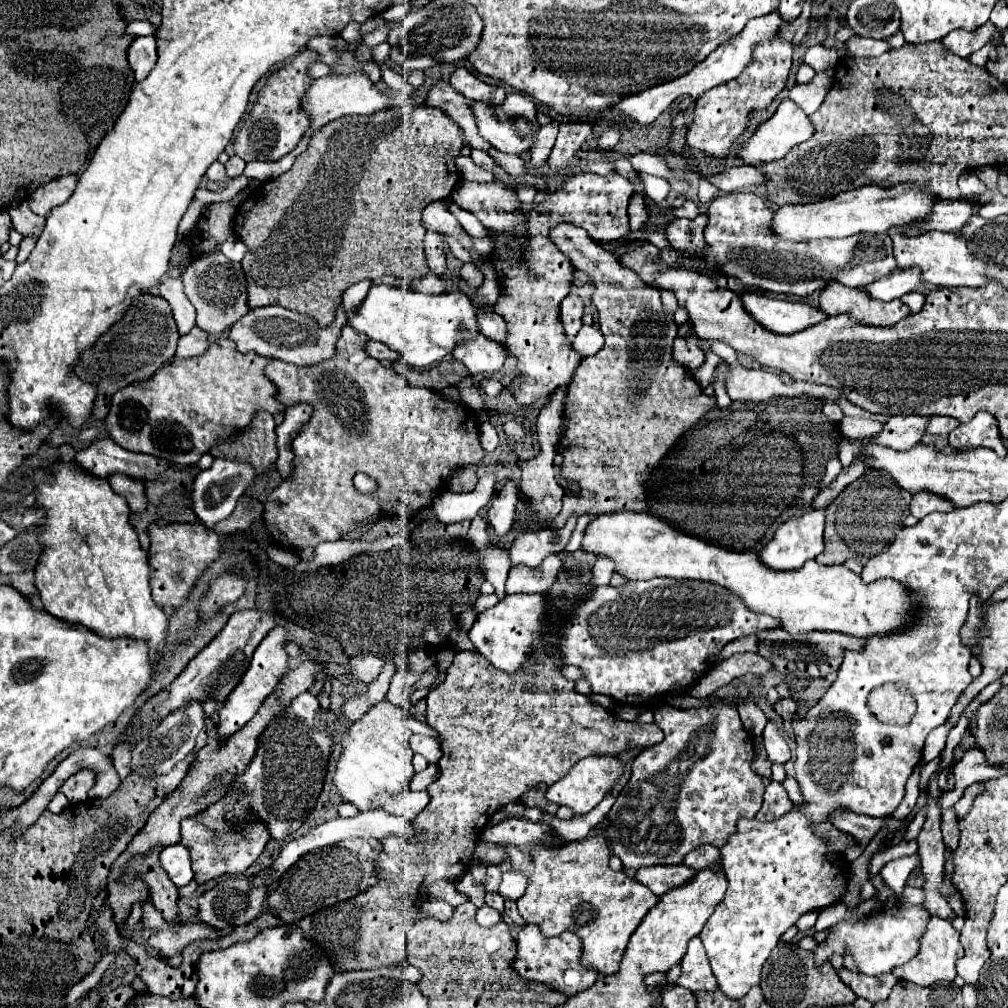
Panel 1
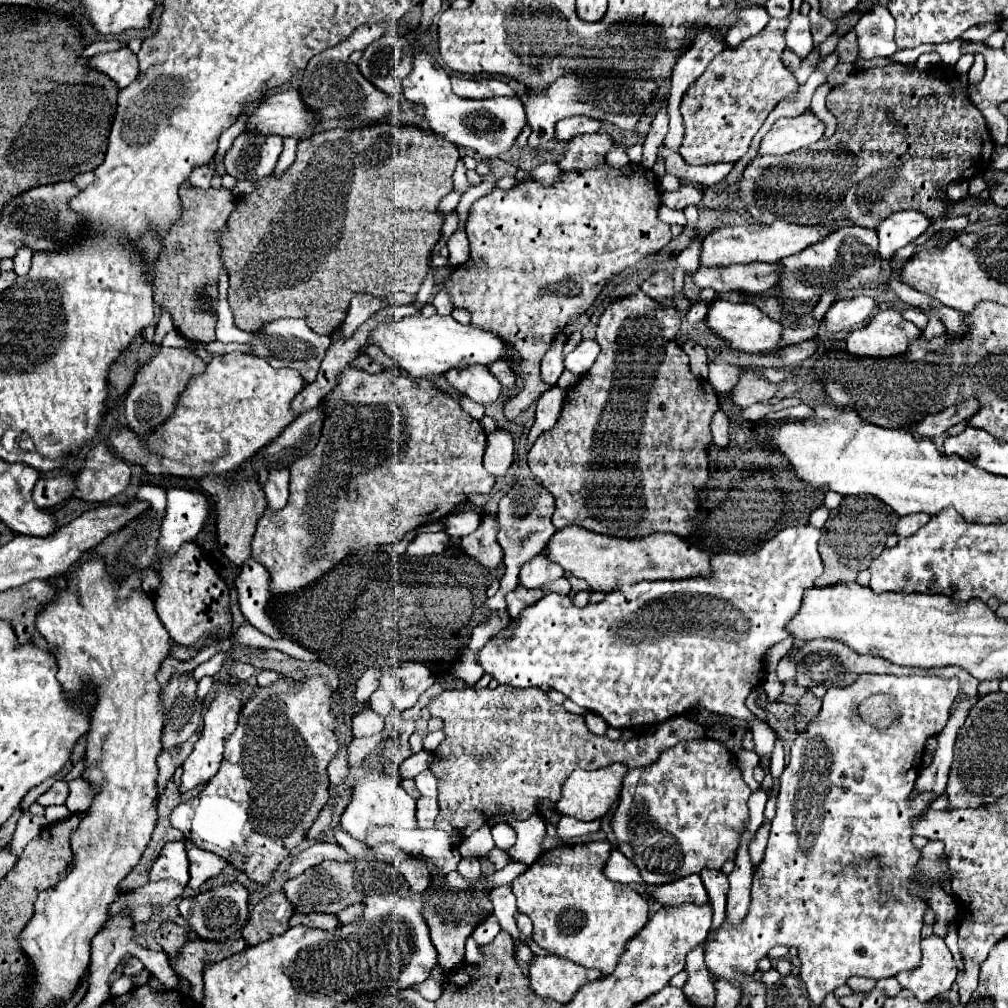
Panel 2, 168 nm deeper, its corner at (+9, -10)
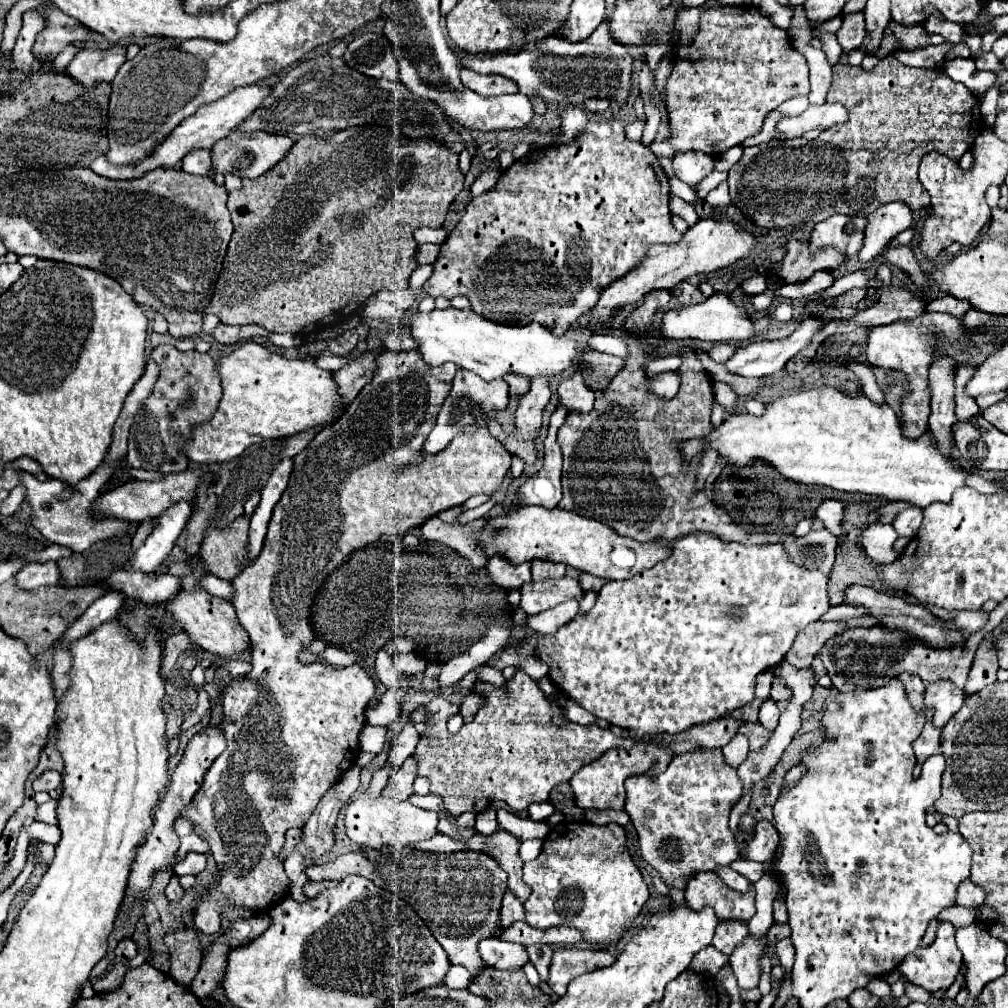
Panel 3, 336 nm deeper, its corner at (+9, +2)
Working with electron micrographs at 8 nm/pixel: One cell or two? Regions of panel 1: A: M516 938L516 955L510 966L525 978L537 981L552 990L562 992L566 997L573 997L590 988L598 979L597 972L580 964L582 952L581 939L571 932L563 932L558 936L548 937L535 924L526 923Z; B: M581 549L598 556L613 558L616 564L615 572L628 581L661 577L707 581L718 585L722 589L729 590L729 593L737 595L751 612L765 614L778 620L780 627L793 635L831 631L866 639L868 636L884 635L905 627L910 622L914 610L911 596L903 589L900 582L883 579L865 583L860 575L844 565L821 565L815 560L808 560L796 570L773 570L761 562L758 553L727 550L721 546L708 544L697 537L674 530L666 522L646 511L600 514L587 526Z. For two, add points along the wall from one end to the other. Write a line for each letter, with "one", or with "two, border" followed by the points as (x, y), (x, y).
A: one
B: one

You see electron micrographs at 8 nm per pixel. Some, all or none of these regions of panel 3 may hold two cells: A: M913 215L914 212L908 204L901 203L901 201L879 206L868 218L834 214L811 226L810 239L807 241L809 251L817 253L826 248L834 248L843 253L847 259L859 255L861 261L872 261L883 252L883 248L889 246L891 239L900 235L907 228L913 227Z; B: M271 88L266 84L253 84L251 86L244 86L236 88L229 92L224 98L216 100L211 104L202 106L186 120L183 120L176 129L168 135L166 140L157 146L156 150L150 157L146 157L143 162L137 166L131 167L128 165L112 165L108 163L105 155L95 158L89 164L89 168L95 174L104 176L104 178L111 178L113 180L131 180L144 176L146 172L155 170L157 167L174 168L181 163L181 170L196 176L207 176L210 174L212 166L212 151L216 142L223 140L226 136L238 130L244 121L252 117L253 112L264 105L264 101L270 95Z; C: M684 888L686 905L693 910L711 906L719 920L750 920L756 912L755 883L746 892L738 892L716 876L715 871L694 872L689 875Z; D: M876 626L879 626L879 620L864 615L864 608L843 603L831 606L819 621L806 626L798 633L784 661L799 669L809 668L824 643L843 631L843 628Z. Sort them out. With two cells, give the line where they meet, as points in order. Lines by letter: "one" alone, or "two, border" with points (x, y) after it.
A: two, border (867, 218), (863, 231), (863, 246), (859, 250), (859, 254)
B: two, border (210, 149), (201, 146), (194, 147), (182, 158), (181, 162)
C: one
D: two, border (863, 615), (836, 621), (819, 621)

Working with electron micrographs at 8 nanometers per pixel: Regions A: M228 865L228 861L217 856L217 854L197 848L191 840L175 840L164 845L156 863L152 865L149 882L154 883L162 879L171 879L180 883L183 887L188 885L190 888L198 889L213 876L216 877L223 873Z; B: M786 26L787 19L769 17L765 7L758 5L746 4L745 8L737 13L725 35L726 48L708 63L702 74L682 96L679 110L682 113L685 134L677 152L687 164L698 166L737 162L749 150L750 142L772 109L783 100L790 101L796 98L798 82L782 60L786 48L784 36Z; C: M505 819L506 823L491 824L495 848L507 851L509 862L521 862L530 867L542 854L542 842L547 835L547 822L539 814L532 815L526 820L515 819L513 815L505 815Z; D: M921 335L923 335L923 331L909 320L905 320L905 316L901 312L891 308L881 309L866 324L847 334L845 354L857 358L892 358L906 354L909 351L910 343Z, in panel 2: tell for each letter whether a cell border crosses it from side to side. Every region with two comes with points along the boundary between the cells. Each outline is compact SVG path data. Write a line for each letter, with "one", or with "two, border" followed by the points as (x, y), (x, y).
A: two, border (187, 840), (185, 842), (189, 876), (187, 884)
B: two, border (770, 17), (761, 30), (754, 35), (742, 39), (735, 46), (727, 45)
C: two, border (506, 823), (516, 835), (515, 842), (507, 851)
D: one

